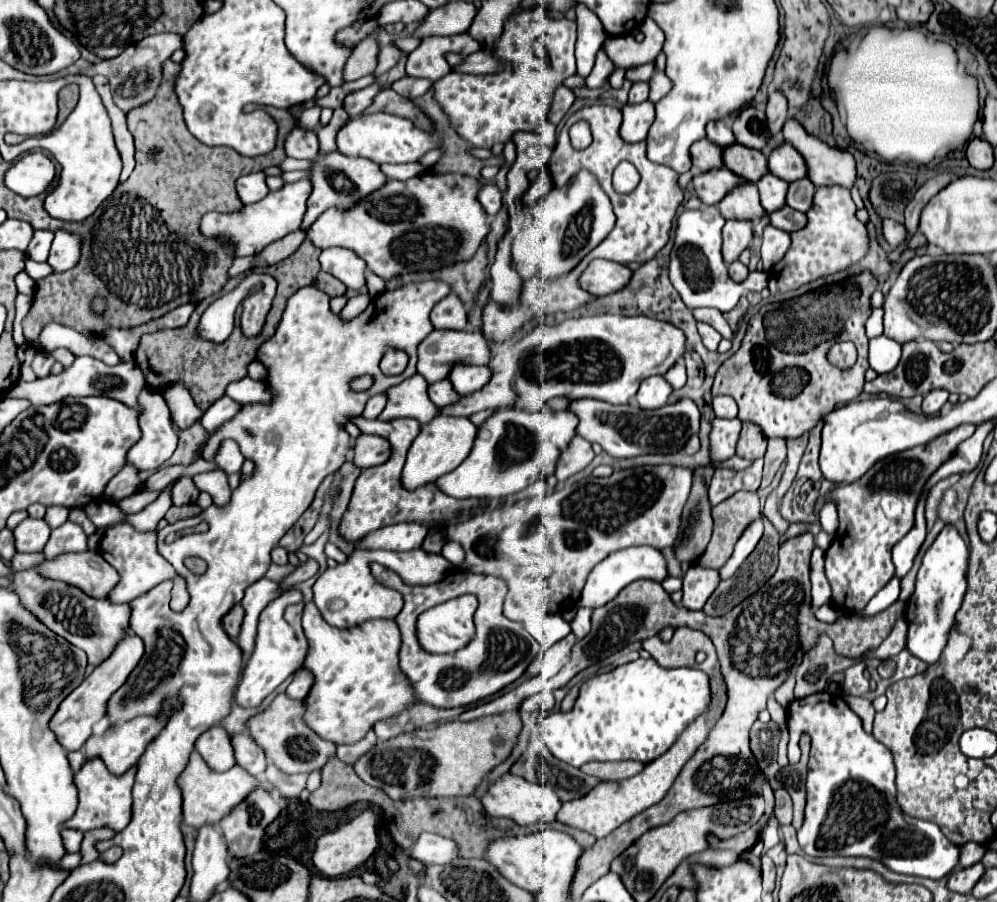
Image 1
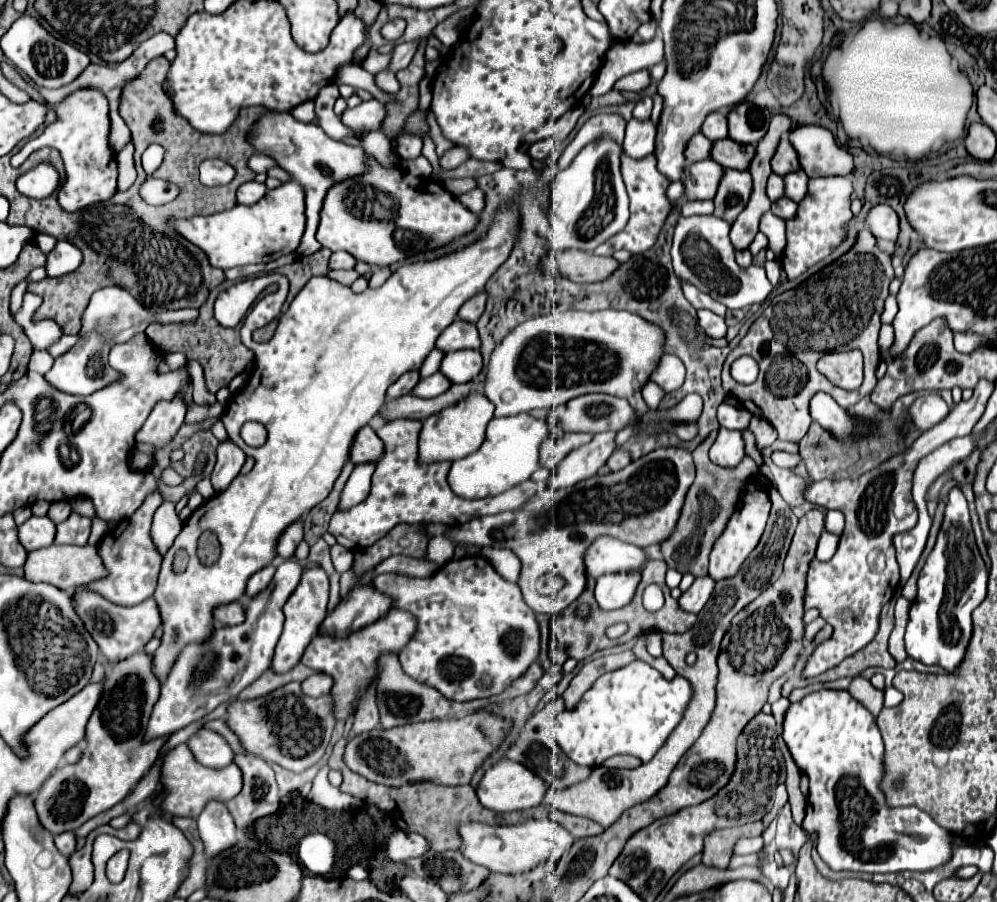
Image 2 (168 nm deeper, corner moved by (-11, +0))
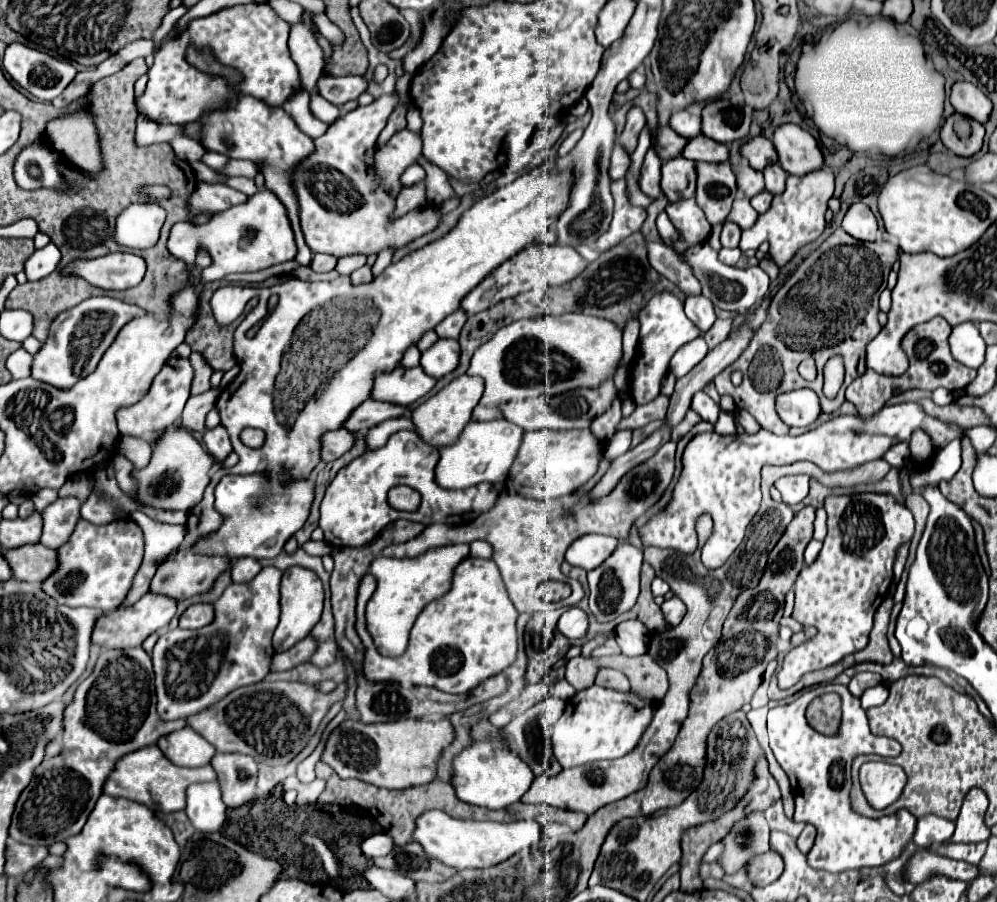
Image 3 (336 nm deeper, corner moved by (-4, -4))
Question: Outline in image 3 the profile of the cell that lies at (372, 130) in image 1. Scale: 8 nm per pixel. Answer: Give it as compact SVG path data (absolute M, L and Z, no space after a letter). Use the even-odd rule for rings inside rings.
M410 129L394 133L384 145L376 145L374 151L374 171L380 187L392 197L402 191L400 175L406 167L414 165L422 153L422 139Z

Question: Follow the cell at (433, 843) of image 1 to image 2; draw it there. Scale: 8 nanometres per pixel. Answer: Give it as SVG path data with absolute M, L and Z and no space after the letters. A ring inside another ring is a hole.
M397 831L387 839L385 851L393 861L409 861L413 857L421 857L427 851L431 851L431 843L417 833Z

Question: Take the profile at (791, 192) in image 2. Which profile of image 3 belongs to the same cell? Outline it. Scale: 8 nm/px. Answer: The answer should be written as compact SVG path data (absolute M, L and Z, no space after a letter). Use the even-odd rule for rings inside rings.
M778 163L768 165L764 171L764 183L766 183L766 191L774 193L782 193L784 181L786 181L786 171L782 171L782 167L778 167Z

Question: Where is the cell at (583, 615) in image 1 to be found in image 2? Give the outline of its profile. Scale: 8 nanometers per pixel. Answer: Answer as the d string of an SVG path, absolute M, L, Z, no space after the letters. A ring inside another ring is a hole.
M603 575L603 579L597 579L595 587L595 599L601 609L621 609L625 607L635 593L635 587L639 585L641 575Z

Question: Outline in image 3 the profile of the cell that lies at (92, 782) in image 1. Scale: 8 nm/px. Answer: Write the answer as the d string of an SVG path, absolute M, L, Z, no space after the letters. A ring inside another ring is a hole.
M142 647L132 649L102 649L94 671L76 687L76 693L68 707L64 709L62 723L62 741L64 749L56 757L46 757L32 775L28 787L20 793L16 801L16 809L12 815L10 837L24 845L52 845L56 841L66 841L68 837L82 831L94 803L102 795L102 783L106 775L114 769L114 763L130 753L138 751L146 745L154 745L162 735L172 733L176 729L186 727L184 719L162 721L156 711L156 695L154 695L154 671L150 663L150 655Z

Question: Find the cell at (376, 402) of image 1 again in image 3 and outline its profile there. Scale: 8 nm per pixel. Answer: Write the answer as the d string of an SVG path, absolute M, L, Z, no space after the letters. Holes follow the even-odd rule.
M412 345L405 353L404 357L402 357L402 365L406 368L416 367L420 365L420 351L417 348L417 345Z

